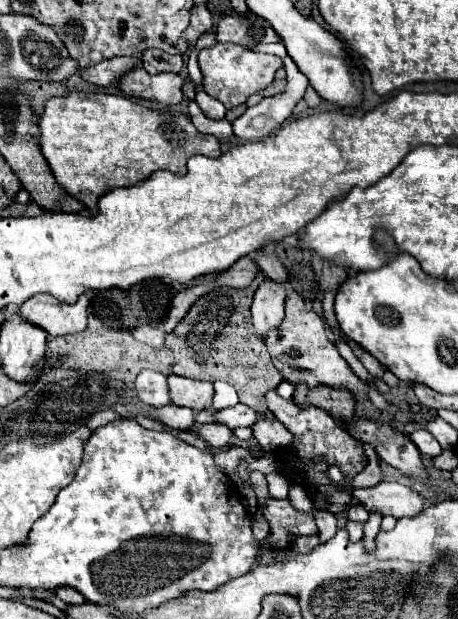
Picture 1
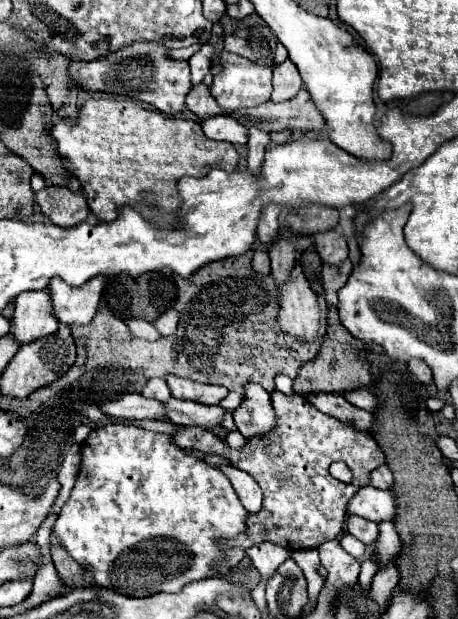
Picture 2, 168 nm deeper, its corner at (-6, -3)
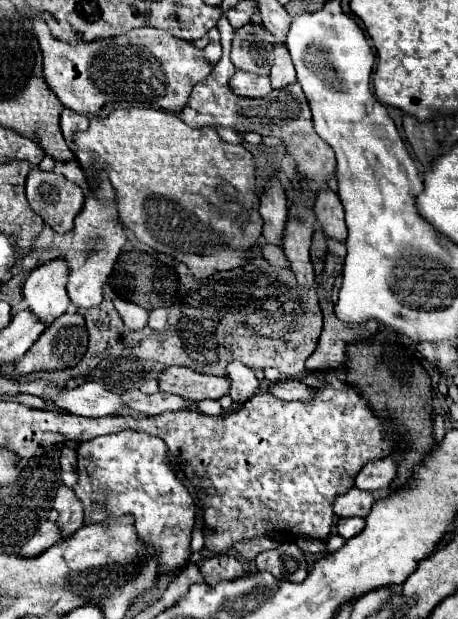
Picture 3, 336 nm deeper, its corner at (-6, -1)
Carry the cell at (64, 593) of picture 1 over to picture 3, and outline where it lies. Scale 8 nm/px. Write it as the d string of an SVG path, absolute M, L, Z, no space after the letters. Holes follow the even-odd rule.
M60 485L56 499L54 499L54 509L60 513L56 525L60 529L60 539L58 543L70 539L80 527L82 527L82 515L80 515L80 501L76 499L74 491L70 487Z

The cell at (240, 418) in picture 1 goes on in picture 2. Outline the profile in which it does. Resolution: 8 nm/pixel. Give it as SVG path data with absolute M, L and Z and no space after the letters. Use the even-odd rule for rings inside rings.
M170 397L164 407L168 409L168 421L176 425L198 425L204 429L212 429L220 425L220 419L224 415L224 409L220 405L208 407L200 405L196 401L184 401Z

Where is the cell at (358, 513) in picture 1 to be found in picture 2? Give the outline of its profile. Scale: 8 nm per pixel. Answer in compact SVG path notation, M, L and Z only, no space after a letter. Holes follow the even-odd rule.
M350 515L348 521L346 521L346 531L350 535L354 535L356 539L360 539L364 545L370 545L376 541L378 537L378 525L376 523L370 523L366 519L360 519L360 517L354 517Z

